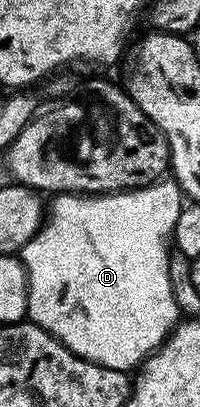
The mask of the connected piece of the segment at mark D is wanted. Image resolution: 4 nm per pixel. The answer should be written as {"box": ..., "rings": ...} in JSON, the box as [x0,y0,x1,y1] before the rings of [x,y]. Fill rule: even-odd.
{"box":[18,178,182,372],"rings":[[[161,178],[156,183],[129,188],[127,192],[106,192],[103,194],[60,194],[50,204],[50,215],[23,249],[18,253],[19,259],[27,272],[28,309],[27,319],[46,330],[55,340],[60,340],[70,351],[86,358],[95,364],[113,368],[119,372],[139,369],[151,352],[156,351],[167,340],[172,329],[181,319],[182,313],[174,302],[174,294],[170,290],[170,274],[168,273],[168,257],[170,255],[170,234],[174,230],[174,222],[178,222],[178,214],[182,207],[182,193],[179,184],[172,178]]]}

